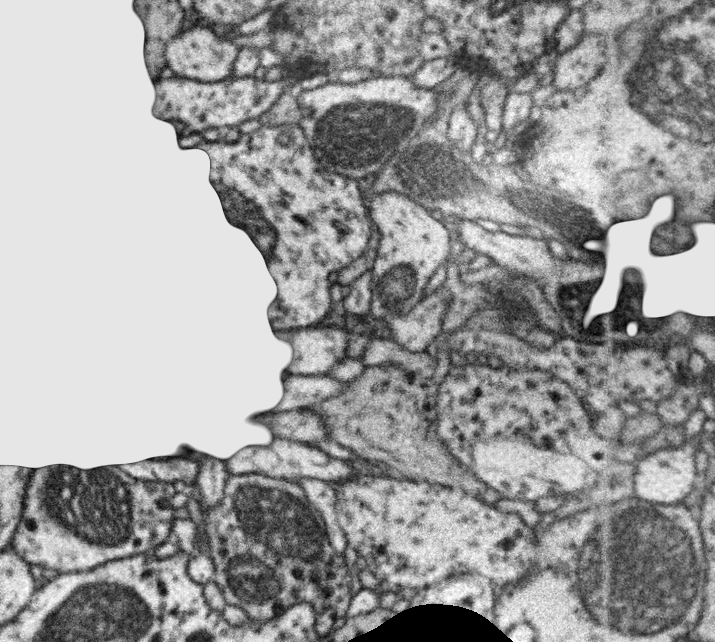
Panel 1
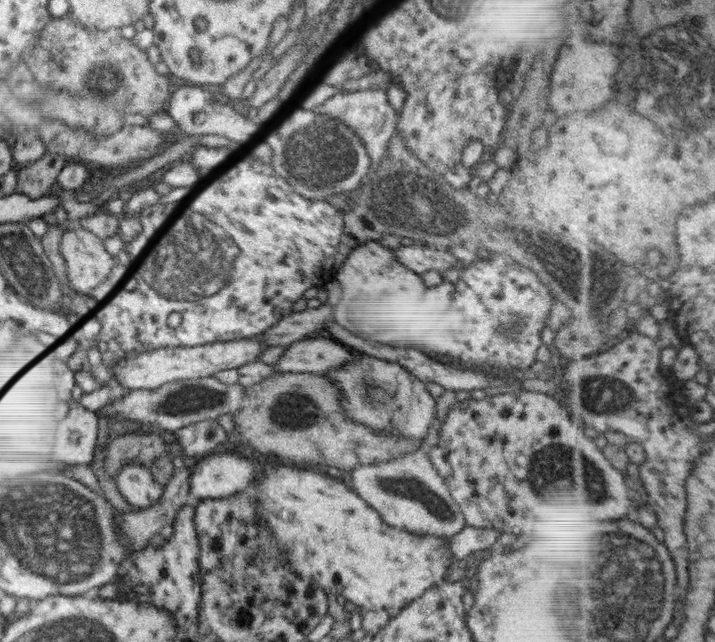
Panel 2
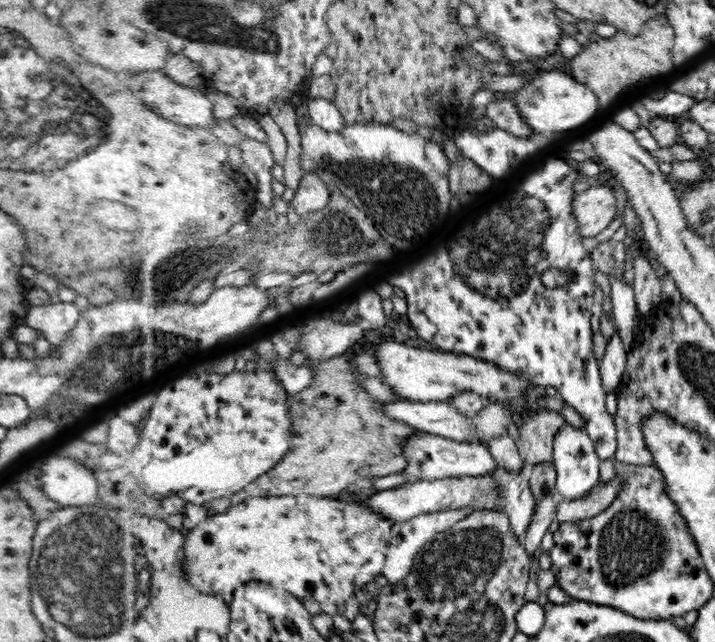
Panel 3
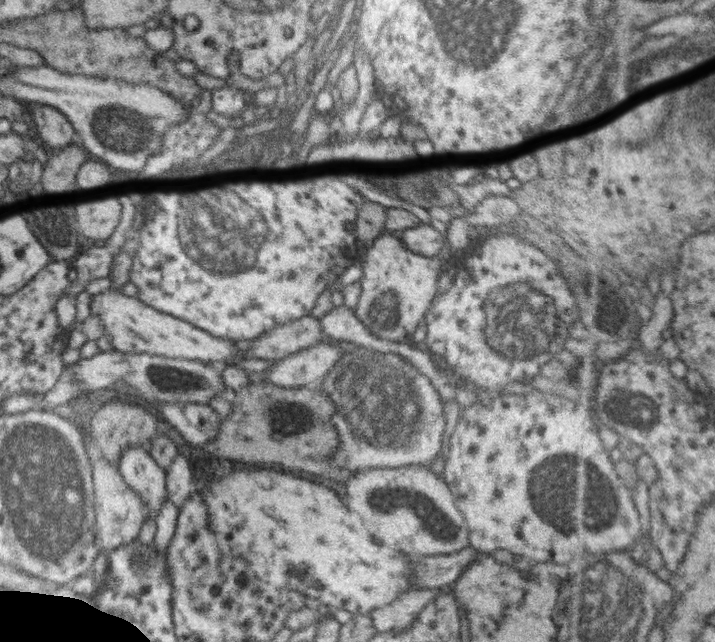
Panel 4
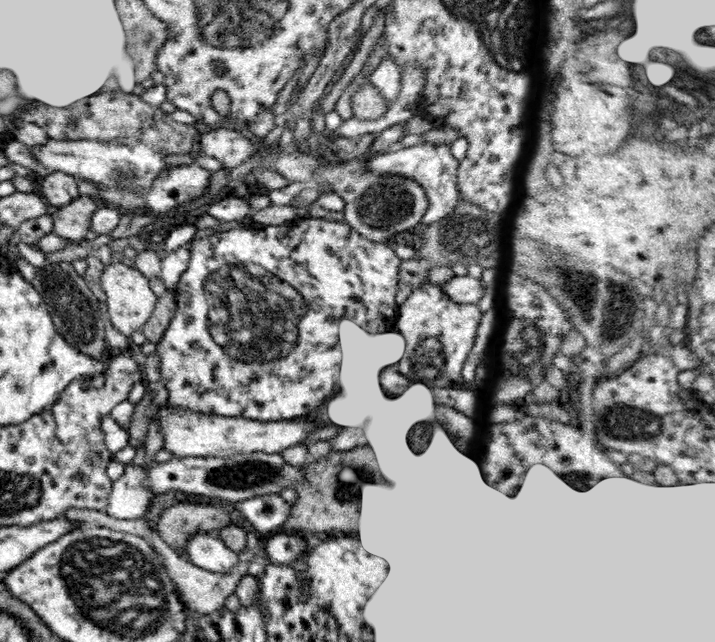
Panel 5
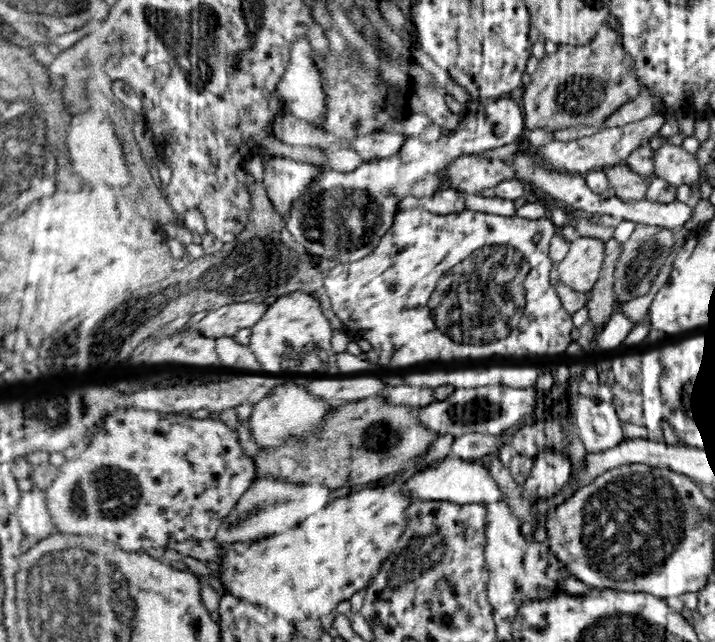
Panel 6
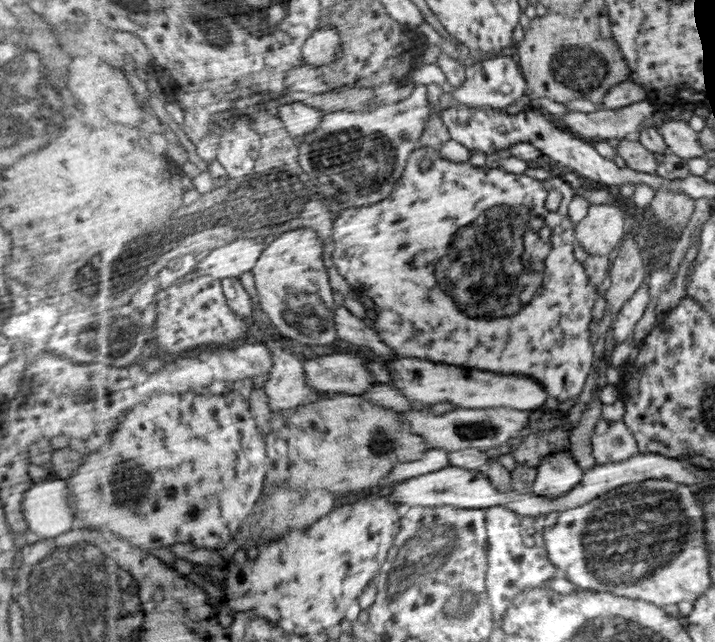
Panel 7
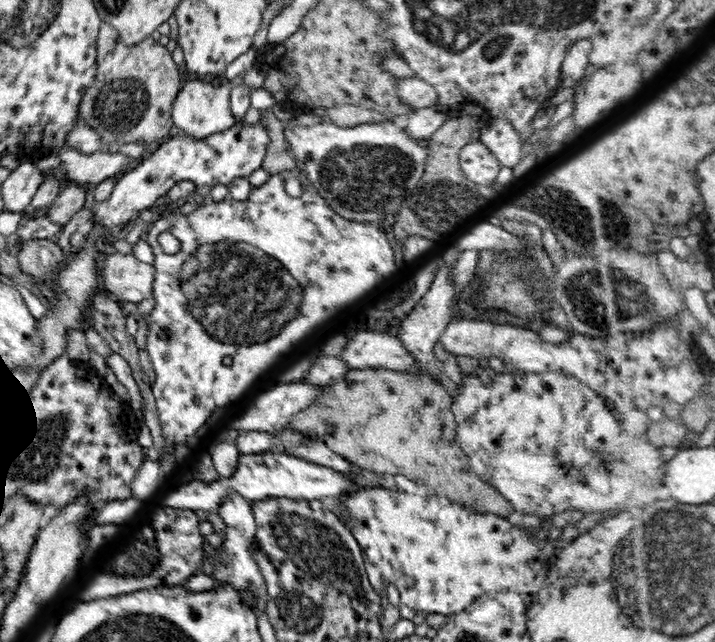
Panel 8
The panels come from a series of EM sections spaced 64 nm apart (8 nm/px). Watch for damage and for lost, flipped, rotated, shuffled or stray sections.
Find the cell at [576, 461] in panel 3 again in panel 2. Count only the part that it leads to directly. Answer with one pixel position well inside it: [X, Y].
[138, 489]

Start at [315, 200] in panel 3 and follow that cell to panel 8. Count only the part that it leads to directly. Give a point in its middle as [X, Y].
[479, 165]

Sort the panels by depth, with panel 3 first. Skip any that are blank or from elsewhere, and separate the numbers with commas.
3, 1, 8, 7, 6, 2, 5, 4

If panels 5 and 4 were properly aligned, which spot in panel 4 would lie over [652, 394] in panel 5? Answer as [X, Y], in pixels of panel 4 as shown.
[648, 377]

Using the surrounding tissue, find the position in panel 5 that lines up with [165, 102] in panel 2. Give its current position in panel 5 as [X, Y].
[190, 144]

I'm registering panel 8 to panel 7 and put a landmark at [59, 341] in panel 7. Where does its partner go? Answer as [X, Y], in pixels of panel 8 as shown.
[654, 298]

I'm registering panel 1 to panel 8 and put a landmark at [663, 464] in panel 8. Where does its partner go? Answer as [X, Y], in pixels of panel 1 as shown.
[635, 461]

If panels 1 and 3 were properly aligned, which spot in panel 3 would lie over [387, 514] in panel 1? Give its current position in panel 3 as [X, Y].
[340, 536]

